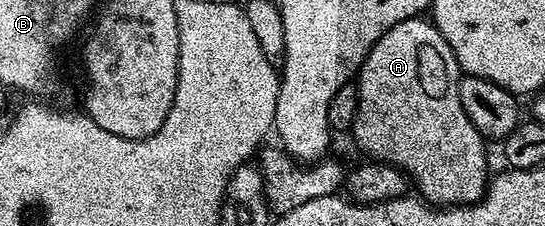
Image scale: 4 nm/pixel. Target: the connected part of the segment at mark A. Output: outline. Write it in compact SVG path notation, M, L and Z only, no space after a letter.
M420 16L393 24L373 44L357 75L359 99L353 127L355 142L368 159L396 166L417 189L418 197L432 206L470 206L487 193L487 150L483 135L473 128L459 99L461 71L453 56L453 48L441 36L434 22Z

